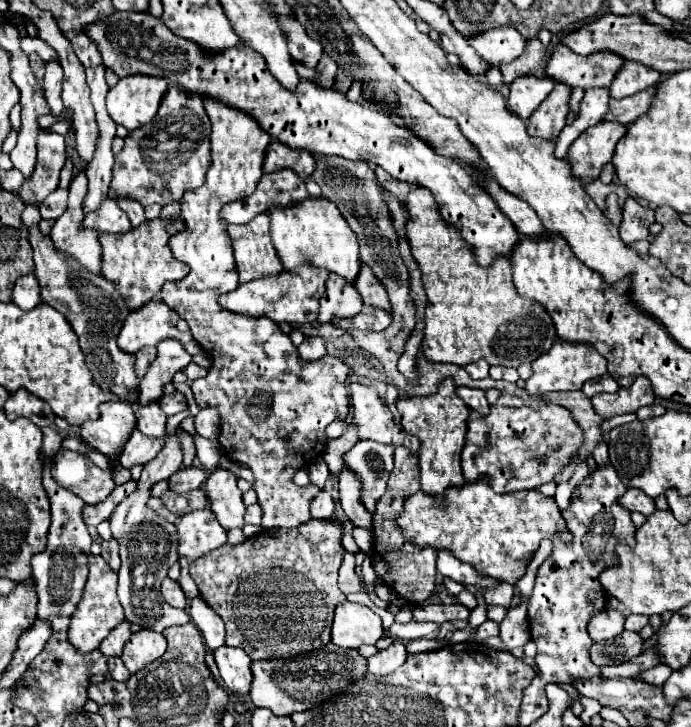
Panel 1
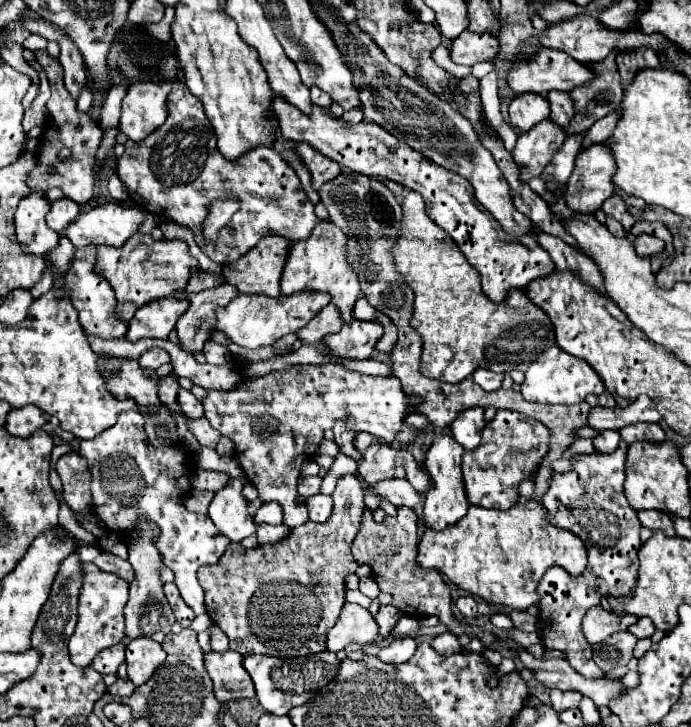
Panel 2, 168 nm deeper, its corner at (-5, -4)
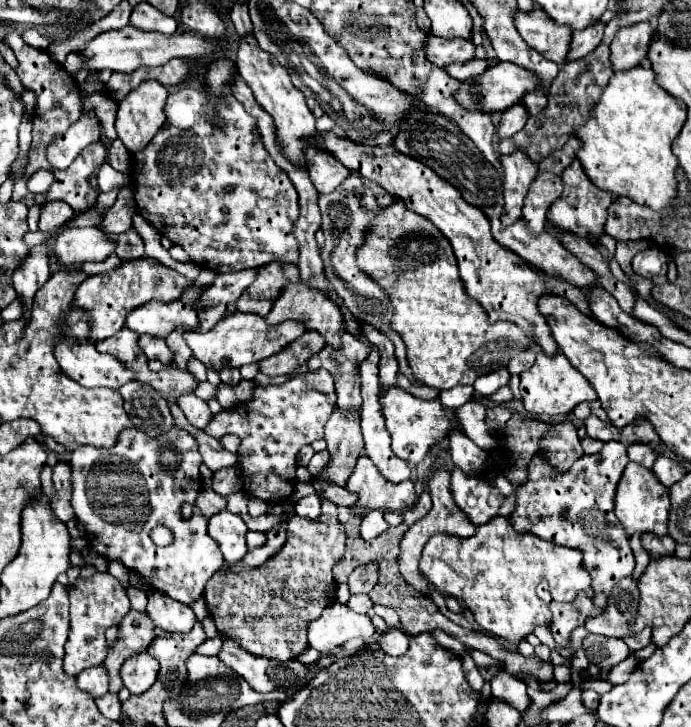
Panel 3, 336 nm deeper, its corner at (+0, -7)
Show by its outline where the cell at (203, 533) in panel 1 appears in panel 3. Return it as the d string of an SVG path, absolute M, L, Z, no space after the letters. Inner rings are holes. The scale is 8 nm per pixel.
M172 426L168 436L164 434L156 440L140 430L124 430L118 444L110 450L80 446L70 454L72 506L76 518L90 532L88 536L94 538L90 540L90 552L110 562L122 562L128 570L146 578L150 588L182 604L198 600L210 576L224 566L220 548L208 536L208 518L196 506L202 482L198 480L198 464L194 458L202 458L196 438L178 426ZM166 442L172 442L184 458L176 472L164 472L158 466L160 446ZM184 504L192 510L184 510ZM158 524L170 528L174 534L174 542L166 548L158 548L150 540L150 530Z

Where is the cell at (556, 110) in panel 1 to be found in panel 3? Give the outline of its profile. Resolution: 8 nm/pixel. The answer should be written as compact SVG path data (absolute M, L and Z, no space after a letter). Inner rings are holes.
M516 150L510 156L500 156L504 174L502 174L502 194L504 194L504 212L502 212L502 226L510 226L520 218L524 198L528 194L528 186L532 178L538 174L538 164L534 164L522 150Z

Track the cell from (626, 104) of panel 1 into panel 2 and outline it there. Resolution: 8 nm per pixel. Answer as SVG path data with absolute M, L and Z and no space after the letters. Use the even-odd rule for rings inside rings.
M613 111L603 119L599 119L597 123L593 123L593 127L585 133L585 137L589 137L589 143L603 143L611 137L617 121L619 121L619 111Z

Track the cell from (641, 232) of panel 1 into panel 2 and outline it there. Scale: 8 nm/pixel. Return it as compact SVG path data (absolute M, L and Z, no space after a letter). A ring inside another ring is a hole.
M641 233L635 237L635 251L639 257L651 257L651 255L663 251L663 241L657 237L651 237L647 233Z

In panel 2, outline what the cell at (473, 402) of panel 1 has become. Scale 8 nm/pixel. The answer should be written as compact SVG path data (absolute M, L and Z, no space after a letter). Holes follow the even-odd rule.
M473 407L473 411L461 411L461 415L457 415L457 419L451 423L451 433L465 449L475 449L481 441L481 429L485 423L483 409Z

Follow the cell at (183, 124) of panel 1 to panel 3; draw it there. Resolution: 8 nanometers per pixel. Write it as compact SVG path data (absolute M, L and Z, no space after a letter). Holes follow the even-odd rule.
M186 86L172 92L166 102L164 126L144 150L134 154L132 170L138 212L160 236L182 246L200 268L226 274L268 262L298 262L296 238L292 234L292 222L298 218L298 194L284 170L264 150L256 118L236 98L212 98L206 90Z

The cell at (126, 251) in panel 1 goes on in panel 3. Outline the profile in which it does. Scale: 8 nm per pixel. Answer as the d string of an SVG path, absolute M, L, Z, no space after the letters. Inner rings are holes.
M130 260L130 262L122 262L116 270L108 272L108 274L98 274L98 276L88 276L76 290L76 306L80 306L80 310L84 310L90 318L90 334L88 340L90 342L100 342L104 338L110 338L112 334L116 334L124 324L126 324L126 316L150 302L150 300L178 300L182 296L182 292L186 288L190 288L192 282L184 276L180 276L174 270L168 270L166 266L162 266L156 260Z

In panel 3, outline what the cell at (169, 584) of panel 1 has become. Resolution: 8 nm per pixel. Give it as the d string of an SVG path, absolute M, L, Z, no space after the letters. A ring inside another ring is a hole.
M148 590L148 616L154 626L166 632L188 632L192 630L196 616L190 606L184 606L158 590Z

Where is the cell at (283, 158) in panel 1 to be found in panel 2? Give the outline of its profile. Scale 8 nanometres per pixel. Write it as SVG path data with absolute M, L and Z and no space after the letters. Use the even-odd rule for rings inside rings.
M301 143L295 147L297 155L301 155L301 161L305 163L305 167L309 167L309 173L311 173L311 183L315 189L319 189L325 181L337 177L341 173L341 167L339 163L323 157L319 151L315 151L311 145L307 143Z

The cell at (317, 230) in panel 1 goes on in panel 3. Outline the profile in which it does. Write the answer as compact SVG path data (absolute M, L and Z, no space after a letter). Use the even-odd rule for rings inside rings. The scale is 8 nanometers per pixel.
M302 280L296 282L296 284L288 284L282 290L282 296L274 302L274 308L270 310L270 314L266 316L266 322L270 326L276 326L276 324L286 322L286 320L302 322L306 330L322 334L324 340L326 340L326 346L340 348L340 334L342 334L342 314L340 314L340 308L332 300L328 300L324 294L320 294L316 290L310 290Z

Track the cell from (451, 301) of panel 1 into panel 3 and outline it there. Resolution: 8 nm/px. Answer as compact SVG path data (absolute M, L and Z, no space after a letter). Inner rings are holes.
M394 200L388 208L382 208L376 216L376 222L368 226L364 244L356 250L356 264L366 276L372 276L372 280L388 294L394 306L390 326L402 336L412 374L424 386L430 386L430 382L444 382L442 386L432 388L448 390L458 384L474 384L478 376L508 366L508 360L512 356L534 346L534 340L526 338L518 326L506 326L502 322L492 326L488 324L484 308L476 300L472 300L464 290L450 242L438 232L438 228L434 228L428 218L408 210L400 200Z

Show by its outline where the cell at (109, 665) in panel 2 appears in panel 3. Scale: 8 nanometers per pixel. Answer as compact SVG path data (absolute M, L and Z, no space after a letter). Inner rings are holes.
M94 666L78 674L76 684L80 690L88 692L92 698L100 698L108 692L108 674L104 666Z

